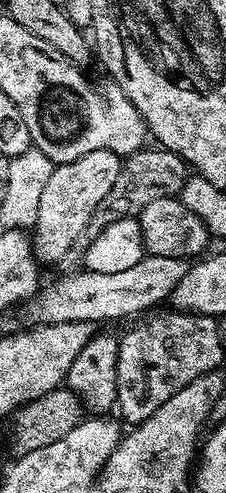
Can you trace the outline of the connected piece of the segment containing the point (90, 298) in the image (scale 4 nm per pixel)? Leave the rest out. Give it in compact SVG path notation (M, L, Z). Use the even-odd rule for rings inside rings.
M146 254L145 258L139 261L139 265L131 265L131 269L123 269L119 273L95 273L84 269L65 273L69 275L55 280L50 287L42 286L37 294L24 304L26 324L100 325L104 319L129 319L132 315L140 316L142 313L152 312L156 303L161 303L164 299L166 302L172 296L175 285L183 281L183 273L187 273L190 265L188 259Z

